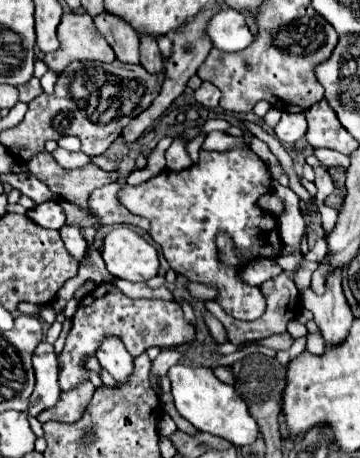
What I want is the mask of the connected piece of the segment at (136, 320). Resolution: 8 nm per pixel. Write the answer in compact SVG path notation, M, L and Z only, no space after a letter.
M99 284L93 292L89 292L79 302L65 348L63 352L57 354L61 390L73 390L77 384L87 380L83 358L89 354L95 354L97 344L103 340L103 336L111 336L111 334L117 334L123 340L131 356L139 356L149 346L169 348L169 346L181 346L185 342L191 342L195 338L195 328L189 322L185 322L183 312L177 302L133 300L133 298L127 298L123 292L119 292L111 284Z

